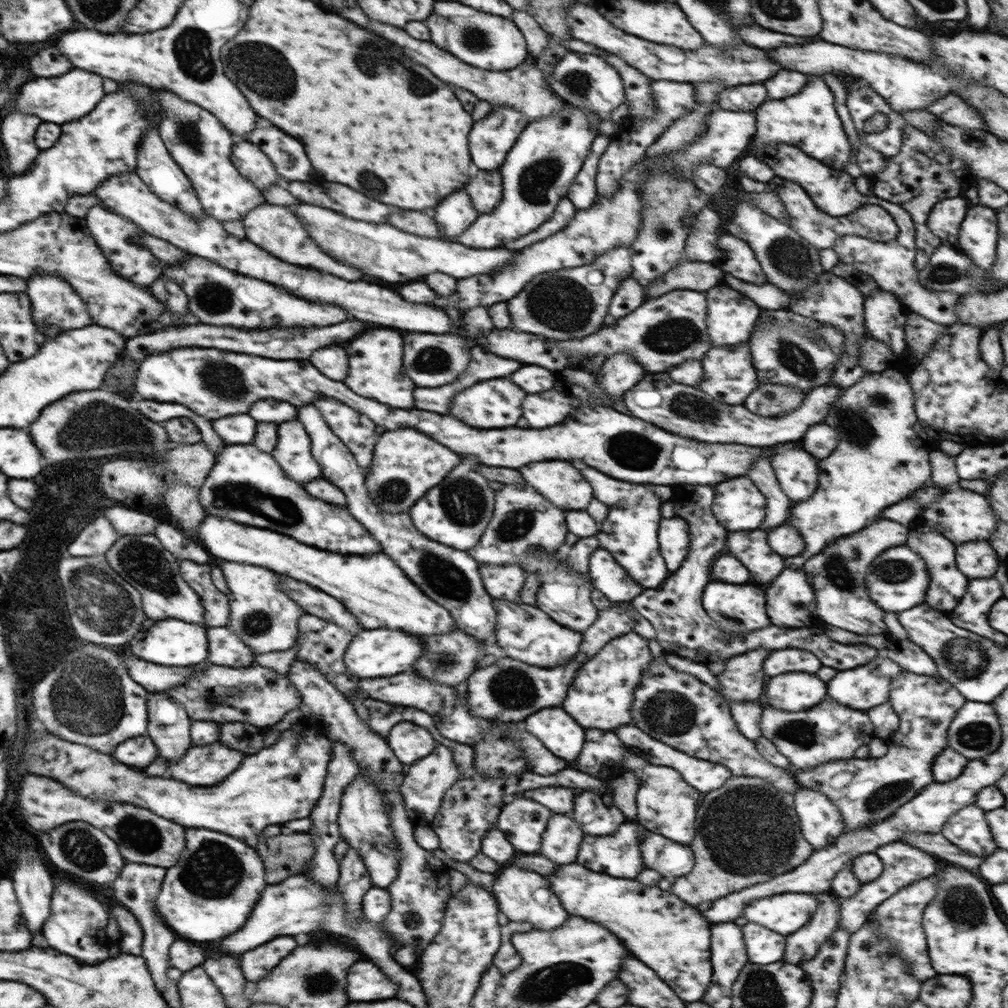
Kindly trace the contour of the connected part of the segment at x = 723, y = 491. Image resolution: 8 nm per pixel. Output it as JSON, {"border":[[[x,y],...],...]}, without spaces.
{"border":[[[736,476],[714,485],[712,512],[726,530],[754,530],[766,512],[764,494],[748,476]]]}

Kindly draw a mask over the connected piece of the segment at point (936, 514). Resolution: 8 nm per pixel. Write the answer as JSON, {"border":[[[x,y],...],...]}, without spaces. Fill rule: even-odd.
{"border":[[[964,488],[940,494],[936,498],[936,502],[932,502],[928,508],[924,508],[922,518],[936,532],[940,532],[944,536],[952,536],[948,540],[952,540],[954,544],[962,544],[968,540],[988,540],[996,528],[996,516],[994,516],[992,508],[988,506],[986,498],[976,492],[964,490]]]}

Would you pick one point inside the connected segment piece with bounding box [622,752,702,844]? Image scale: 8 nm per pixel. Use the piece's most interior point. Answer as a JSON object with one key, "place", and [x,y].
{"place":[667,805]}

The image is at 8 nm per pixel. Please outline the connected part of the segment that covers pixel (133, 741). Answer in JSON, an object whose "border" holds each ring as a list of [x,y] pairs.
{"border":[[[148,735],[137,736],[120,743],[114,756],[124,764],[145,768],[159,757],[159,750]]]}

